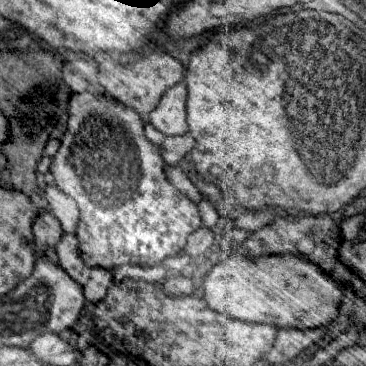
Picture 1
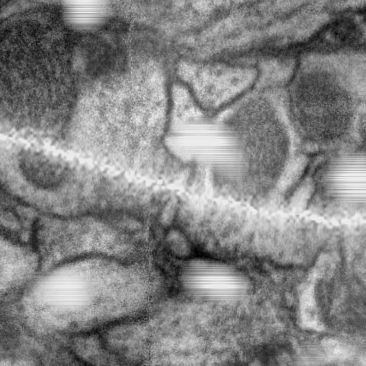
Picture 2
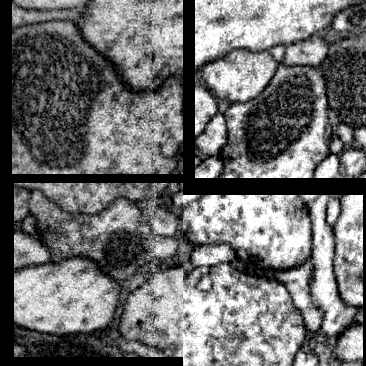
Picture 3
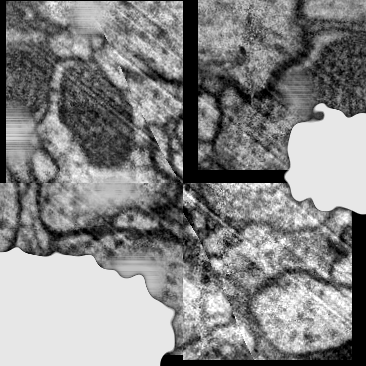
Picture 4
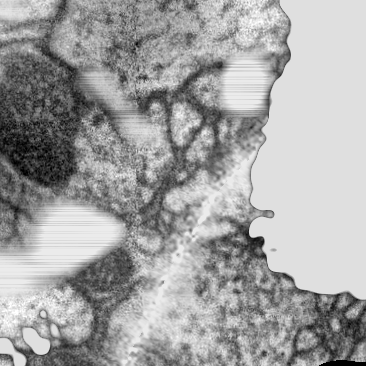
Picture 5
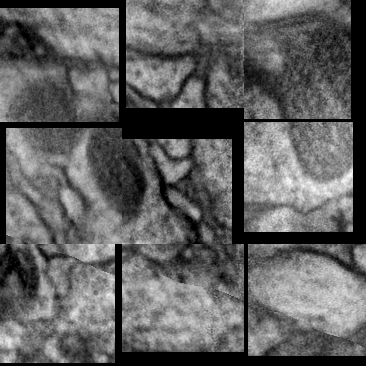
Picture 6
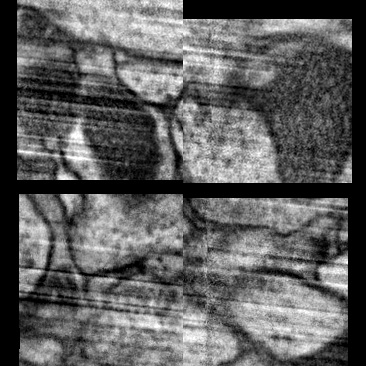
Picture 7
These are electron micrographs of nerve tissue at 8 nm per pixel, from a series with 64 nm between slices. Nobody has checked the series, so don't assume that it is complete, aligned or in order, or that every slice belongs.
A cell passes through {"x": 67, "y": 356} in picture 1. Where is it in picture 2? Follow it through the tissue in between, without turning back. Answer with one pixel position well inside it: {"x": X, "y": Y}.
{"x": 332, "y": 351}

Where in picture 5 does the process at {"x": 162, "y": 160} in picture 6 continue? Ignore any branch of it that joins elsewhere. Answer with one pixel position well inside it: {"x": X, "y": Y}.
{"x": 201, "y": 152}

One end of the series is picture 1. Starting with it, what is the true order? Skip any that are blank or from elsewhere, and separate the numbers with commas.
1, 2, 6, 7, 4, 3, 5

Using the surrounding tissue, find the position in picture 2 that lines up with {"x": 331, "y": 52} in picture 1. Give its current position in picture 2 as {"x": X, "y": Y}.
{"x": 25, "y": 50}

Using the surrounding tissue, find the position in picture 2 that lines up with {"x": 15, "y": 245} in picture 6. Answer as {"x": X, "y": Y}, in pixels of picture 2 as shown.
{"x": 338, "y": 255}

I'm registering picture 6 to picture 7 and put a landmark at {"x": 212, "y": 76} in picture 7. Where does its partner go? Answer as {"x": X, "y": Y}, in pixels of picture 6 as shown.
{"x": 242, "y": 49}

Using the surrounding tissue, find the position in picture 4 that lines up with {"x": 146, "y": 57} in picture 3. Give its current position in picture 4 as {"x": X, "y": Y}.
{"x": 256, "y": 69}

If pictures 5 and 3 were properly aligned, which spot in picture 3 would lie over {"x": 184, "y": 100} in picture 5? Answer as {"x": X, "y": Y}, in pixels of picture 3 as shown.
{"x": 199, "y": 88}

